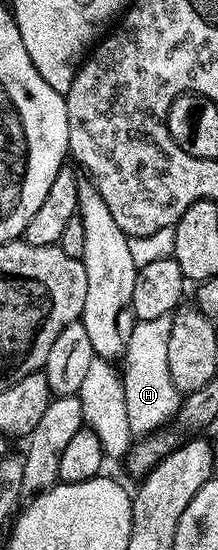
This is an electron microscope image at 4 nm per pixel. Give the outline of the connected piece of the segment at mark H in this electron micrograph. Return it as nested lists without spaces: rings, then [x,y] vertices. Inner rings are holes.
[[[171,316],[137,321],[128,349],[122,358],[122,376],[126,391],[126,415],[134,435],[155,433],[163,429],[180,412],[182,394],[176,389],[170,375],[170,362],[166,359],[170,348]]]

